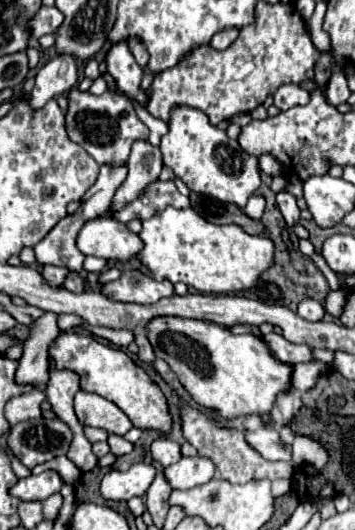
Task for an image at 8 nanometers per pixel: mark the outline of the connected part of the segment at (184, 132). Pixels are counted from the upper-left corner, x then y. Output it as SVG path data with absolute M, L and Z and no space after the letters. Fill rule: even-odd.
M175 106L169 114L169 132L161 138L159 150L163 154L163 164L173 170L175 178L183 180L191 192L213 196L221 202L233 202L245 208L249 196L259 188L259 166L257 158L245 154L237 140L231 140L227 132L209 124L205 112L191 106Z

